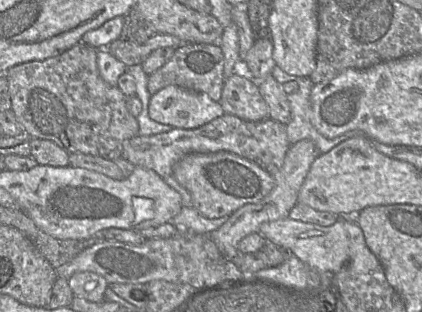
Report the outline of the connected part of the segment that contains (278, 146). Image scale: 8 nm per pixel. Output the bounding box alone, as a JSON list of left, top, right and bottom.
[119,113,290,178]

